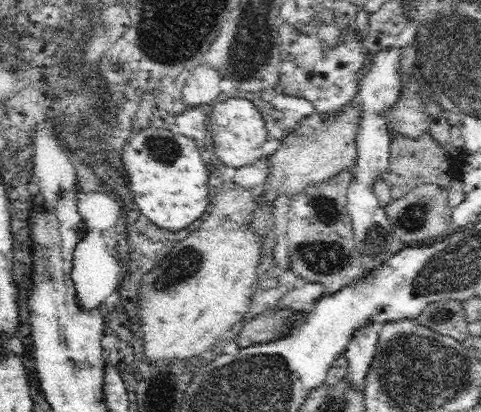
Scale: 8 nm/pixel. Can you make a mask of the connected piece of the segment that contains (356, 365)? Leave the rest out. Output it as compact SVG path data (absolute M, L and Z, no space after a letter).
M370 323L358 329L354 338L350 340L344 355L348 358L348 381L356 389L363 390L367 370L370 368L379 340L378 326Z

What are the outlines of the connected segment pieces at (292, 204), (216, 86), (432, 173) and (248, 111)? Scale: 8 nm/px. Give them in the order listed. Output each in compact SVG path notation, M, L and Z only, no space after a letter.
M351 169L335 174L319 185L293 194L288 202L287 238L289 267L298 278L324 285L327 295L351 286L364 274L364 264L356 250L353 226L347 209L347 190L353 179Z
M202 62L192 71L191 78L187 79L181 96L187 106L206 106L215 100L220 91L220 81L223 75L216 70L210 63Z
M429 132L421 134L417 139L408 138L402 133L393 135L389 151L389 166L382 174L381 180L390 187L393 200L404 196L416 185L428 182L439 184L445 190L449 190L450 177L454 175L448 162L450 156Z
M230 97L212 105L208 108L208 112L208 124L213 130L213 144L210 152L212 154L216 152L216 162L222 162L222 166L228 165L237 169L264 157L262 146L267 140L268 131L260 111L250 99Z

